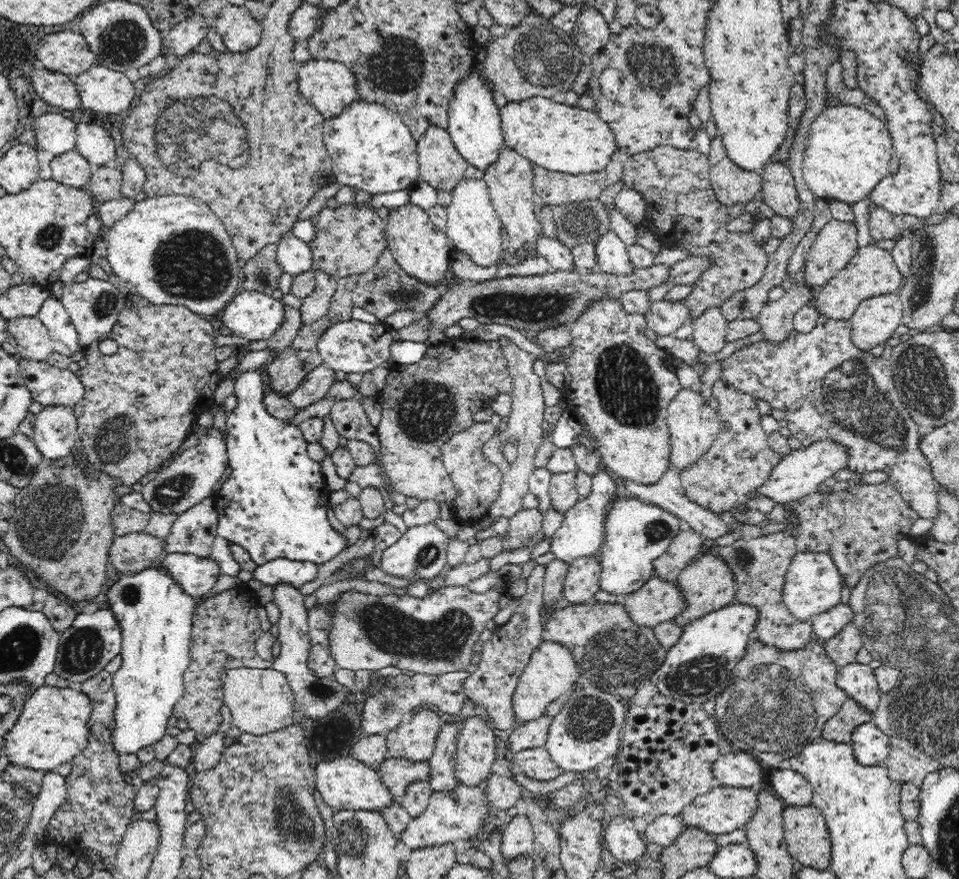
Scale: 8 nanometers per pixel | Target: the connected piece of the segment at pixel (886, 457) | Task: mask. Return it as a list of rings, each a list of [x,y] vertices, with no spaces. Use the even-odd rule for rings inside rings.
[[[820,315],[817,320],[815,328],[807,334],[801,334],[793,331],[792,334],[784,342],[780,344],[770,344],[765,340],[755,342],[754,344],[744,346],[732,353],[732,356],[728,356],[726,360],[721,363],[719,372],[719,380],[722,380],[737,388],[740,392],[744,392],[753,396],[758,400],[765,400],[769,402],[771,408],[779,408],[784,411],[785,417],[787,418],[788,429],[792,432],[792,435],[801,441],[803,446],[811,445],[813,442],[821,438],[830,438],[840,441],[842,445],[848,447],[850,451],[850,460],[848,460],[848,466],[846,468],[855,470],[856,472],[874,472],[874,470],[884,470],[888,472],[890,481],[894,483],[894,487],[902,493],[904,500],[910,503],[910,507],[918,512],[922,518],[935,519],[940,512],[938,507],[938,490],[940,489],[939,484],[934,480],[933,471],[931,470],[931,464],[926,460],[926,457],[922,454],[922,450],[919,449],[918,443],[922,438],[922,430],[918,429],[918,422],[913,421],[911,414],[907,411],[907,408],[903,405],[900,400],[898,389],[896,388],[893,372],[888,365],[888,362],[881,357],[874,357],[870,352],[858,348],[852,342],[852,331],[851,324],[849,321],[844,320],[832,320],[827,316]]]

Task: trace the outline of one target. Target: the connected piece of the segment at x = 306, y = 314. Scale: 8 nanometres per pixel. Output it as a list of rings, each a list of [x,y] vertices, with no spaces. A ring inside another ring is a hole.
[[[316,269],[315,290],[303,300],[300,312],[302,313],[302,323],[311,323],[326,315],[330,310],[330,304],[338,288],[338,277],[330,275],[322,269]]]

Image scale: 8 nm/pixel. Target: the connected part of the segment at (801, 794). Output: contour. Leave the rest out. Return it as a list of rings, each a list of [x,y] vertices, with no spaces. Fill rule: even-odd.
[[[775,770],[770,776],[770,790],[782,800],[785,806],[806,806],[812,804],[813,788],[798,772]]]

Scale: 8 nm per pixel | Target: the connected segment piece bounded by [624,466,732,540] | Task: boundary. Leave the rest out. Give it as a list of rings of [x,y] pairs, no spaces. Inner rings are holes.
[[[670,466],[664,473],[664,476],[660,478],[658,484],[652,484],[652,486],[644,486],[637,482],[624,481],[627,486],[627,490],[632,492],[633,496],[644,499],[658,507],[671,512],[674,516],[677,516],[679,520],[690,529],[694,529],[699,532],[704,539],[714,540],[720,538],[720,536],[726,536],[726,534],[732,534],[732,521],[727,519],[725,515],[709,511],[704,505],[696,504],[686,498],[684,487],[680,480],[680,472]]]

